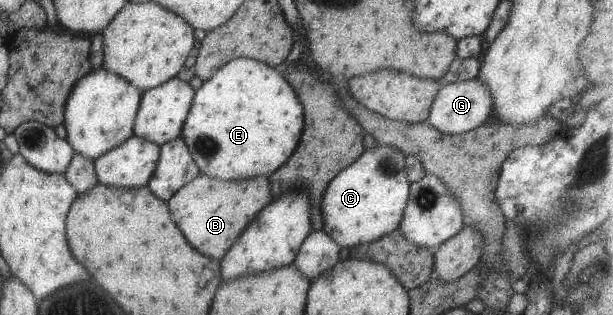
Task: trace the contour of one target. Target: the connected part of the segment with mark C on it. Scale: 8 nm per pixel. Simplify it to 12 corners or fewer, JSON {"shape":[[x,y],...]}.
{"shape":[[375,144],[327,184],[322,230],[339,247],[398,227],[404,153]]}

